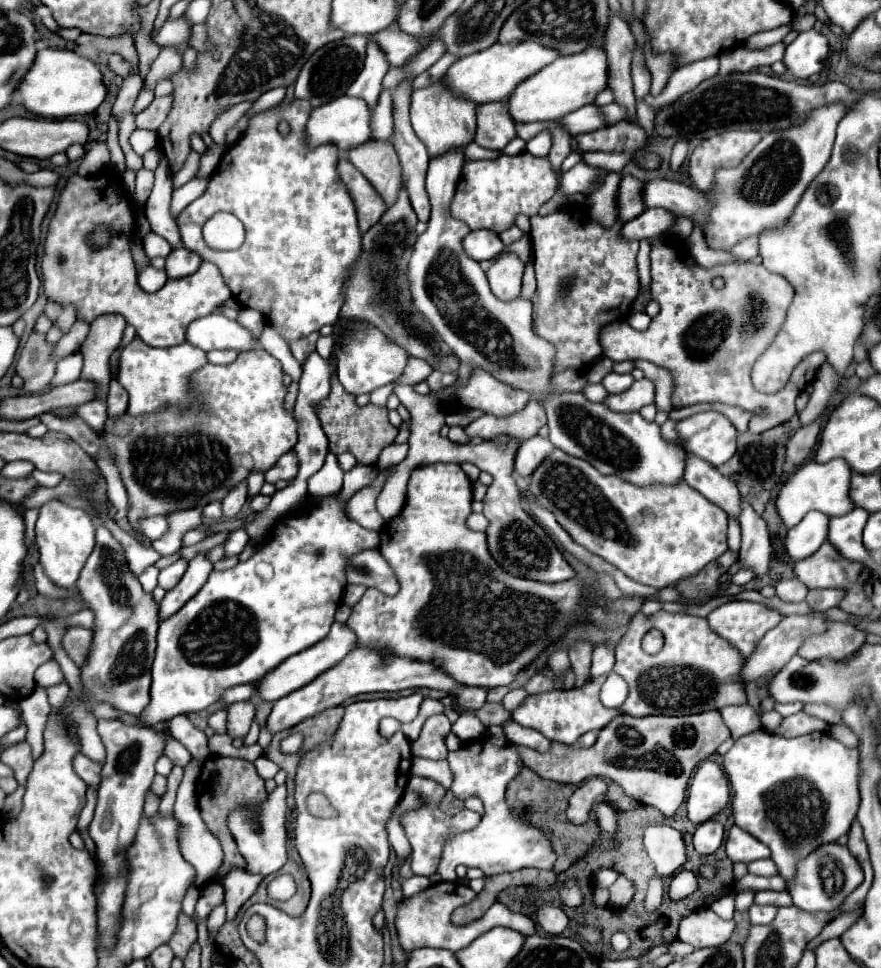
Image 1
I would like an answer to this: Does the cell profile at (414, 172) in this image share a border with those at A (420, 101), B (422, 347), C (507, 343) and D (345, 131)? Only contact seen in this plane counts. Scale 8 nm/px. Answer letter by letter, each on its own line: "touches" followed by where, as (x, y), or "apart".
A: touches (413, 129)
B: touches (411, 203)
C: touches (427, 191)
D: apart

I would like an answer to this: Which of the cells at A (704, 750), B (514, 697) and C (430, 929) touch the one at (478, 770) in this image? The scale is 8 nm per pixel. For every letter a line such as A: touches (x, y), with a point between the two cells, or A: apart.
A: touches (518, 755)
B: apart
C: touches (448, 880)

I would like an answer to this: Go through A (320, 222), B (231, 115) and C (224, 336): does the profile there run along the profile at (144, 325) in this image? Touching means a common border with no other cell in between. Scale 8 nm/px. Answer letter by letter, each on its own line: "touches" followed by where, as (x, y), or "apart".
A: touches (220, 275)
B: apart
C: touches (193, 320)

